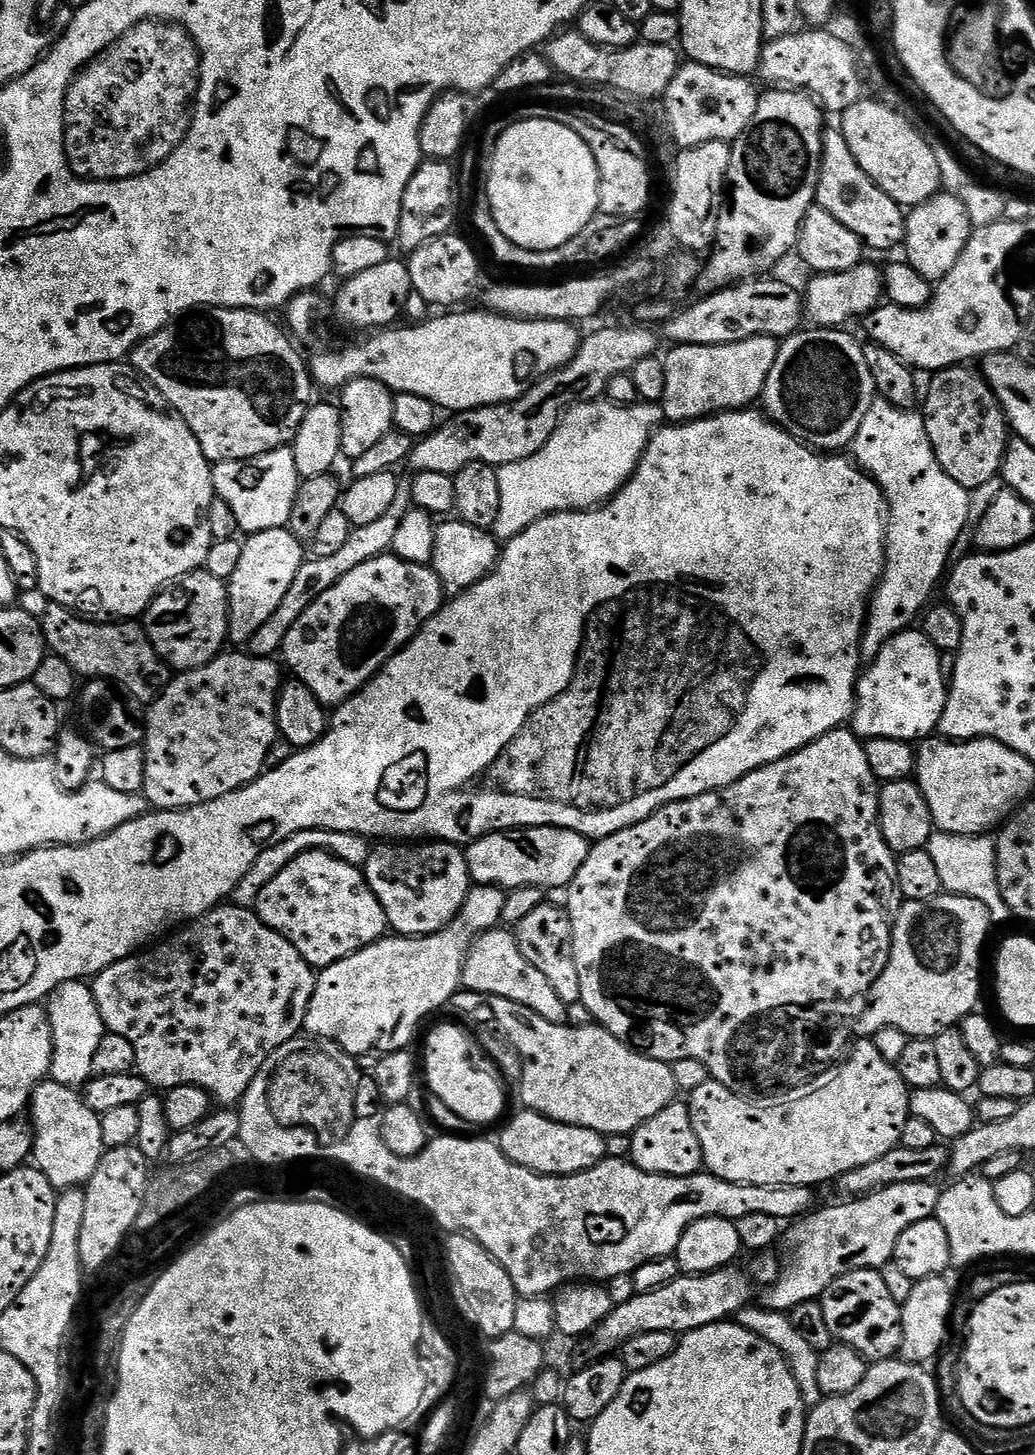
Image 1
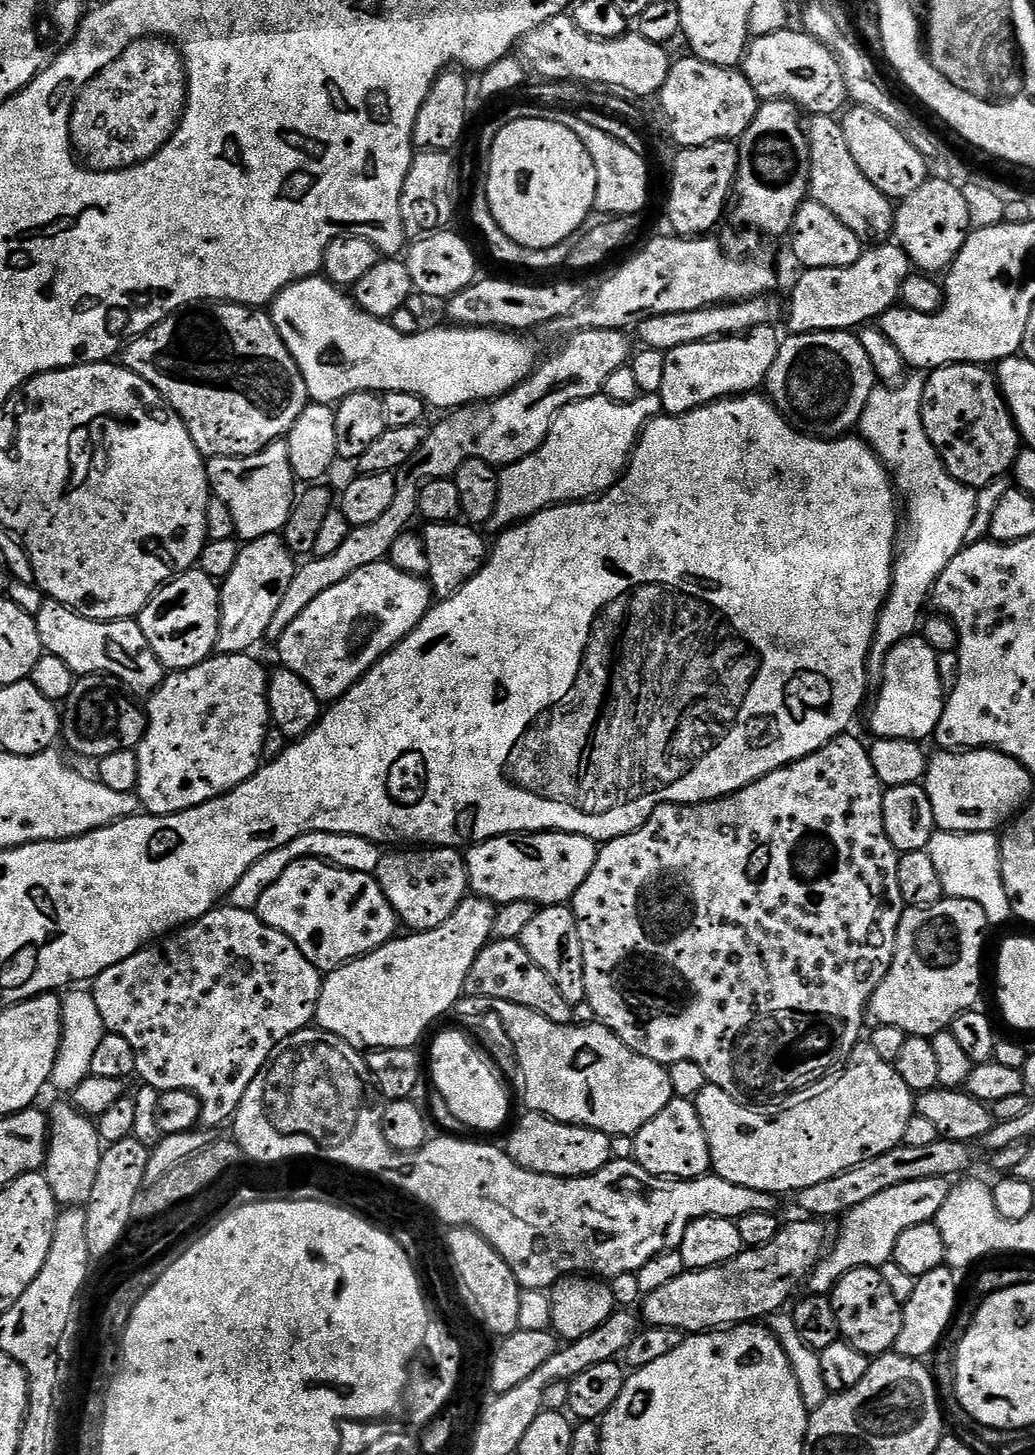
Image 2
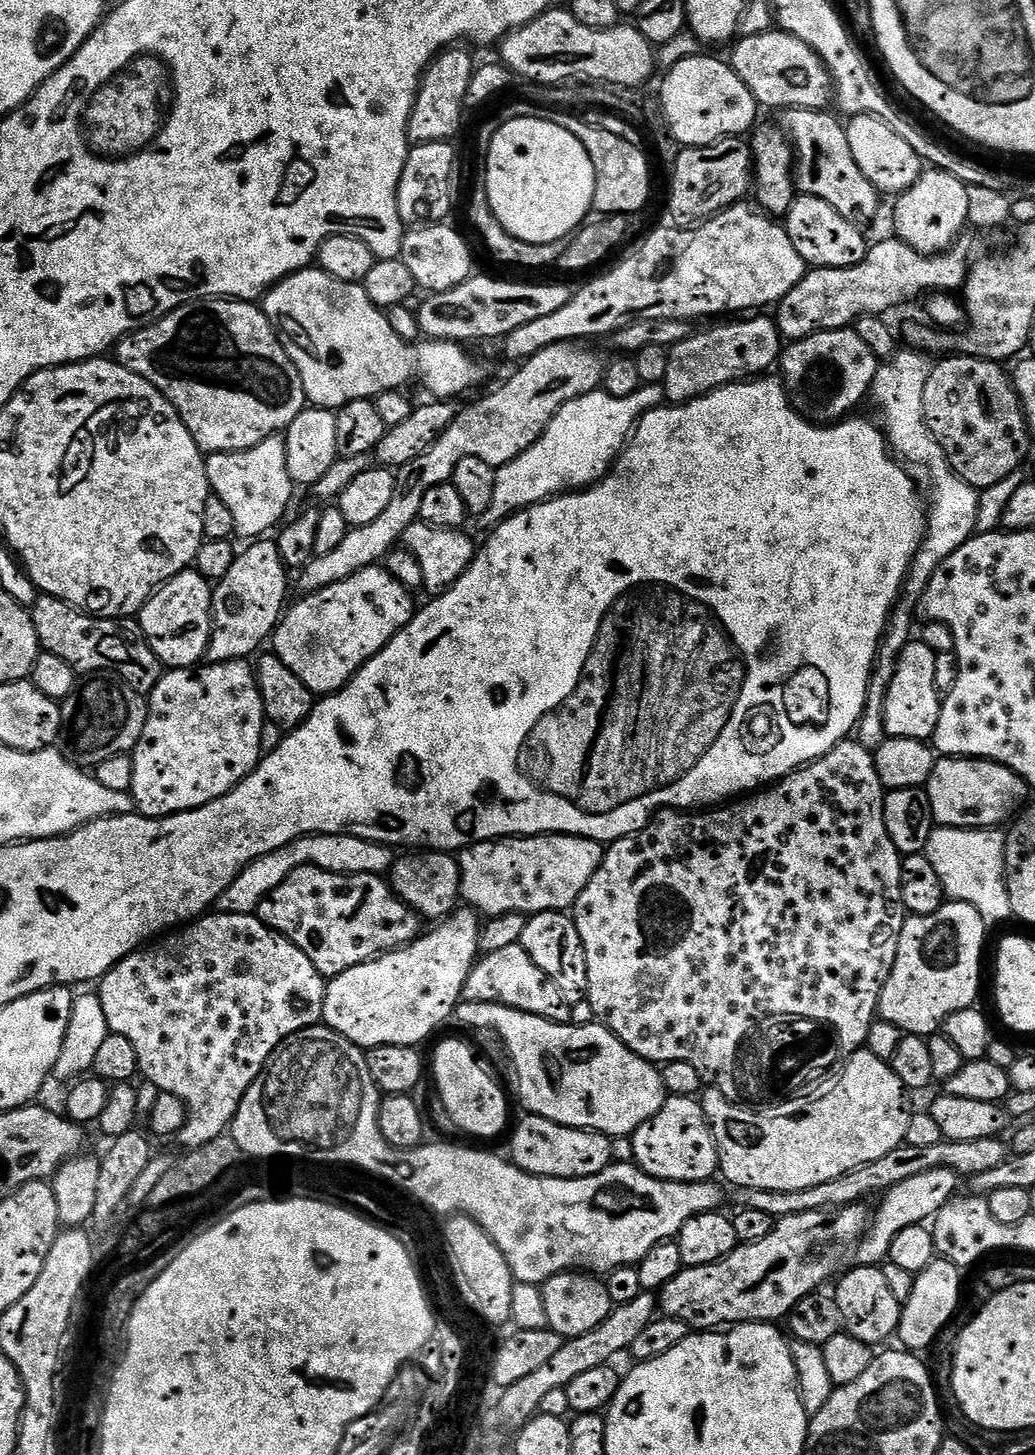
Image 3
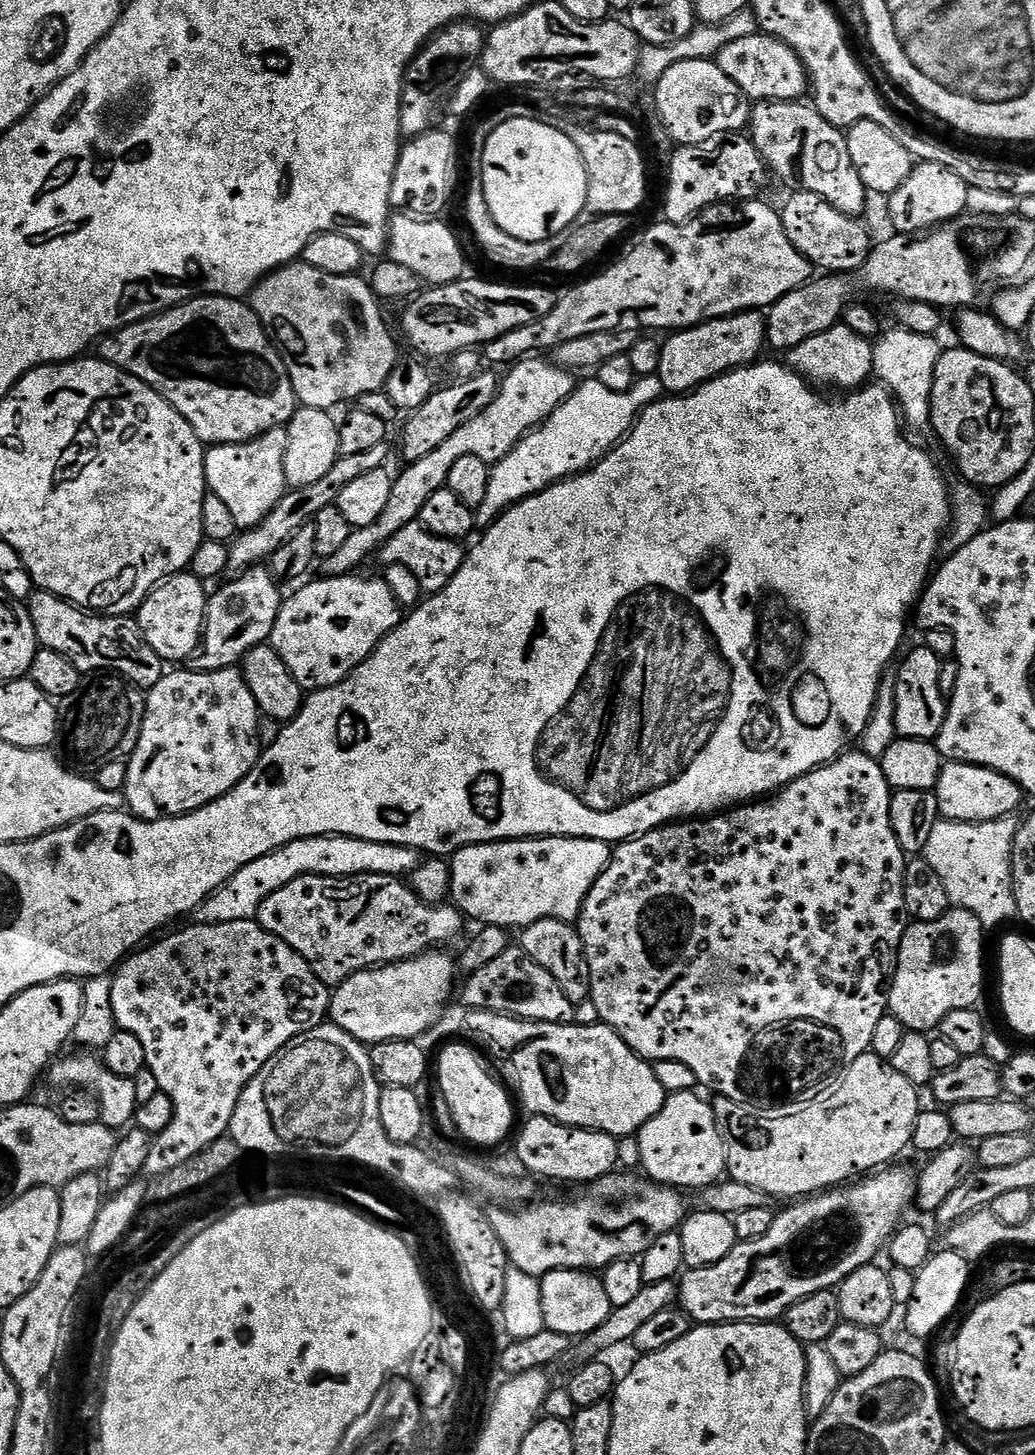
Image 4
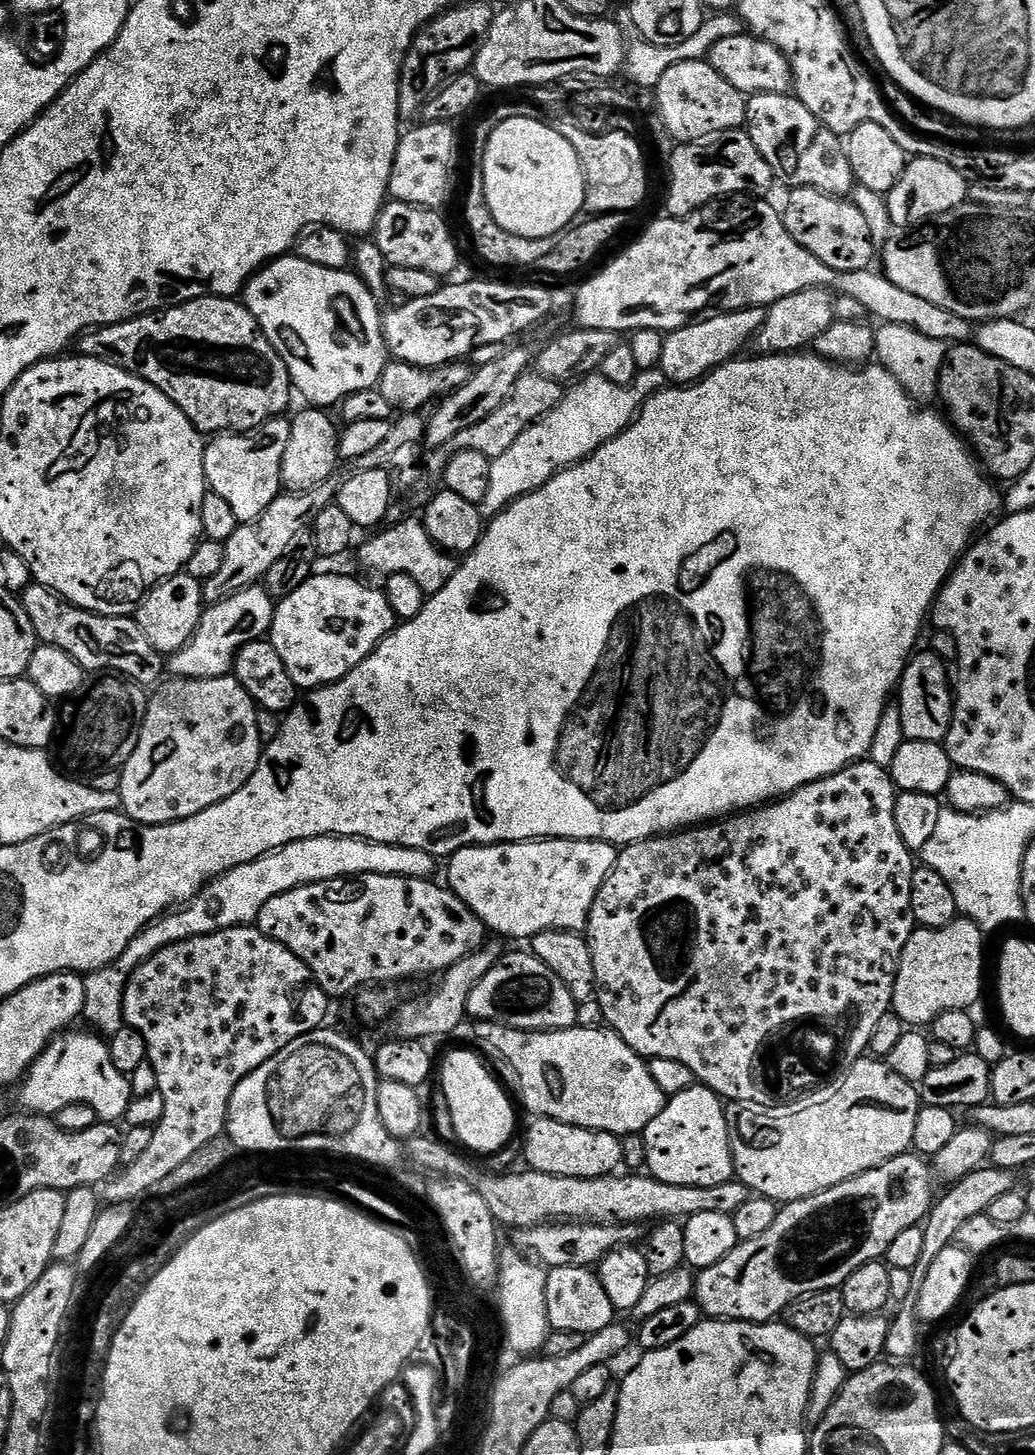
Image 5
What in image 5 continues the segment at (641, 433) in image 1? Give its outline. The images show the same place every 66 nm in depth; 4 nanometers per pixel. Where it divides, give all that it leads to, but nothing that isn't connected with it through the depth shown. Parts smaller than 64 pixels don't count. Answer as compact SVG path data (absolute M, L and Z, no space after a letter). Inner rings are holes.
M645 368L636 381L628 388L614 386L606 382L599 374L584 377L575 381L565 391L564 397L550 410L514 441L514 446L506 450L490 466L490 486L486 498L478 506L481 516L491 518L504 511L508 505L537 492L546 482L550 482L559 472L580 463L588 456L593 456L606 442L624 432L636 418L636 413L655 392L666 387L664 375L659 368Z

